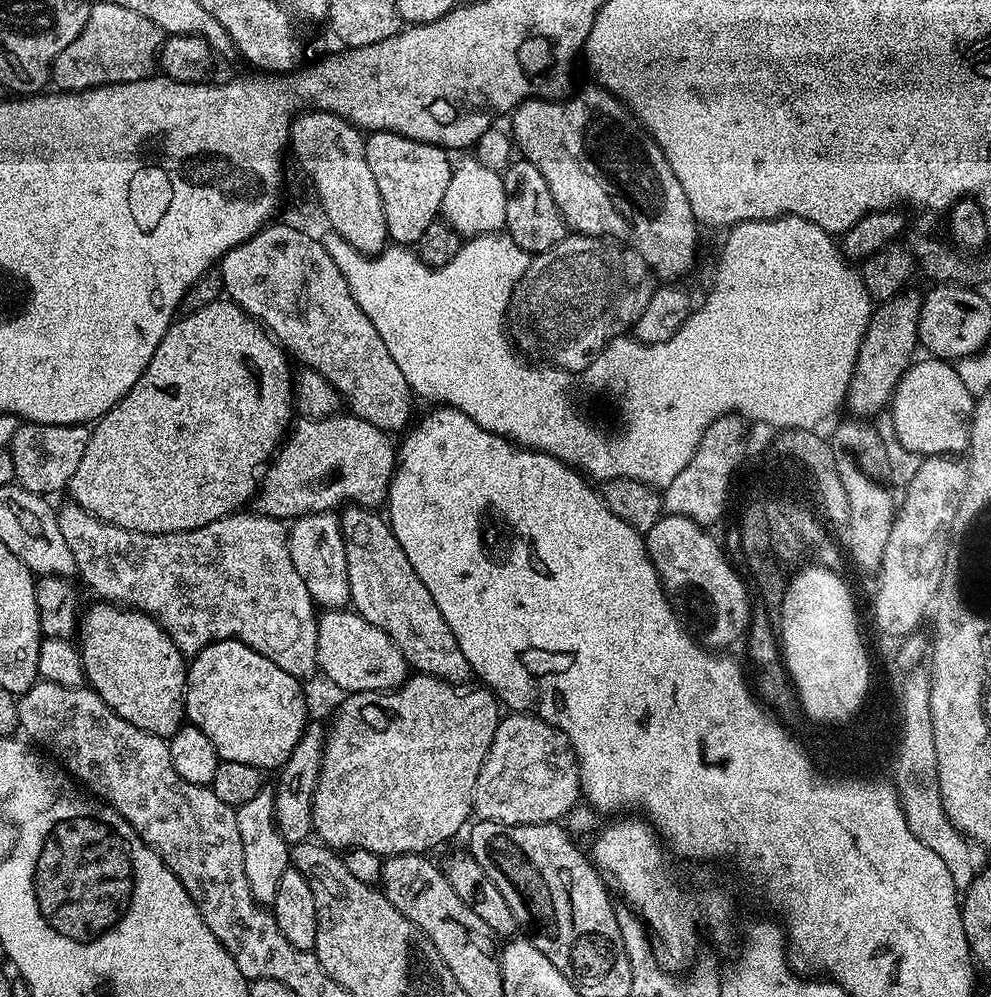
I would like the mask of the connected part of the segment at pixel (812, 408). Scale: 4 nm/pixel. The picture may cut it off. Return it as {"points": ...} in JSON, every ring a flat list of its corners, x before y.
{"points":[[333,230,326,231,322,243,326,254,334,258,334,266,342,270,342,278,346,278,346,286,350,286,350,294,354,302,374,322,374,330,382,334,382,342,386,342,386,350,390,350,390,358,398,362,398,370,406,378,413,393,424,400,436,400,437,405,447,406,454,410,462,410,466,418,478,422,482,430,490,430,499,436,506,436,514,444,522,448,532,448,535,452,545,452,557,456,563,464,571,464,573,468,589,477,597,476,597,481,613,480,614,478,634,478,638,482,646,482,663,490,674,478,678,478,682,466,694,458,694,450,702,438,702,434,714,423,719,416,735,414,744,417,745,421,761,420,764,424,773,424,776,430,791,430,793,428,815,429,836,407,845,403,848,394,848,383,852,380,852,371,856,363,852,356,844,360,844,364,796,364,796,360,788,360,784,352,780,352,780,300,776,300,776,292,716,292,716,296,703,297,704,305,697,307,686,318,686,322,674,334,674,338,666,338,666,342,657,344,642,344,631,335,617,336,611,340,582,372,568,372,565,368,545,366,540,362,524,364,525,357,514,347,509,333,506,331,506,301,512,295,512,287,522,278,530,259,529,253,524,252,507,235,500,232,487,232,484,236,473,236,467,242,461,243,458,254,446,262,441,268,431,268,423,264,415,251,404,246,388,246,376,255,364,255,346,242]]}

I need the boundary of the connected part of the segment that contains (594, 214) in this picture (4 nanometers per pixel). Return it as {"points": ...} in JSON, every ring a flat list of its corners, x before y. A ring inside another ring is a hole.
{"points":[[591,86,562,100,533,98,517,104,511,113,510,135,523,159,538,166,565,225,582,236,602,236,632,248,661,281,676,282,696,264,696,215,686,202,682,182,670,170,664,151,644,131,639,120,617,96,605,88]]}

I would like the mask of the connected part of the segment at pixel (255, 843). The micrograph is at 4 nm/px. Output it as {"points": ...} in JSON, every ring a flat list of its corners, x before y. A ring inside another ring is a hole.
{"points":[[264,786,250,802,236,809,238,835,242,838,242,866,246,870,246,882,250,882,250,894,258,903,271,906,278,894,278,881,290,867,290,845,282,838,276,825,274,802,276,793,271,787]]}

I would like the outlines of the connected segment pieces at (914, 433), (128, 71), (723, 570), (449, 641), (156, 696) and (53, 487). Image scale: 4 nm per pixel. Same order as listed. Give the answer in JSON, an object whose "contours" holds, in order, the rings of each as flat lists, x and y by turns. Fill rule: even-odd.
{"contours":[[[924,358,909,365,896,386,890,413,897,441,919,456,960,454,965,451,975,397,963,385,962,377,949,362]],[[110,2,93,3,84,28,70,42,70,46,66,46,66,50,54,58,50,80,62,92,85,92,88,88,103,88,106,84,138,82,157,71,161,47,162,33,154,22,150,22,150,18,142,18,142,14,137,14,135,10,126,10,126,6,114,6]],[[661,515,654,526,644,536,644,546,648,557,652,559,654,570,668,597,669,604,682,617,683,623,694,633,697,641,709,650,724,650,727,644,745,635,750,621,750,599,744,584,740,581,737,569,725,555,719,539,712,537,711,531,705,530,701,525,694,523,690,518,681,516]],[[348,506,339,513,340,529,346,546,346,566,350,582,350,604,370,626,378,626,398,646,409,669,425,676,437,676,452,684,464,684,474,673,466,654,458,646,458,638,446,626,442,610,434,606,430,590,418,578,410,558,394,538,392,525,379,516,379,511,359,506]],[[96,602,80,617,78,651,87,683,118,718,165,738,185,723,186,657,151,616,112,602]],[[33,424,19,425,12,436,10,451,14,458,15,481,21,488,43,496,63,491,68,480,78,468,82,454,89,441,89,429,79,424]]]}

